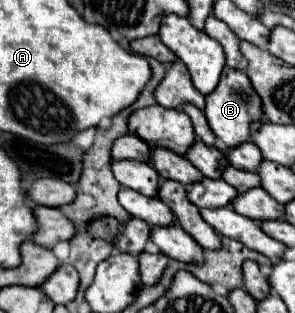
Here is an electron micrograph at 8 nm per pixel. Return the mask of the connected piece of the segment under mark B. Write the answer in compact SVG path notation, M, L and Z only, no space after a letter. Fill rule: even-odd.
M224 66L224 72L220 74L220 84L214 88L214 92L210 92L206 96L204 114L206 114L206 120L212 128L212 132L218 136L218 140L222 144L226 144L228 148L234 148L250 138L248 124L252 120L262 118L262 102L260 102L258 94L254 92L254 88L244 72Z

